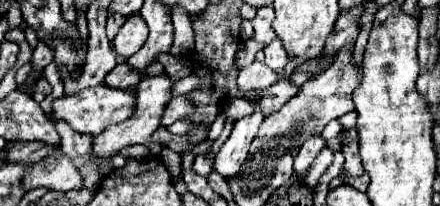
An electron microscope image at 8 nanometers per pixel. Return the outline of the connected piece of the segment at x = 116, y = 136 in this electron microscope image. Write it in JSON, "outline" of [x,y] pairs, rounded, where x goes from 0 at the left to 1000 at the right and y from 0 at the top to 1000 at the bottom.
{"outline":[[[368,340],[359,369],[327,369],[314,408],[314,456],[309,456],[309,544],[300,573],[291,573],[286,592],[277,602],[264,602],[264,612],[245,612],[232,650],[223,650],[209,689],[209,728],[218,757],[232,767],[232,796],[227,796],[227,845],[241,854],[245,835],[255,835],[255,806],[250,806],[250,757],[264,748],[268,728],[286,718],[286,709],[300,709],[300,699],[332,699],[341,709],[341,660],[345,641],[364,612],[364,583],[368,583],[368,553],[377,534],[377,505],[386,495],[391,476],[391,417],[395,417],[395,379]]]}

